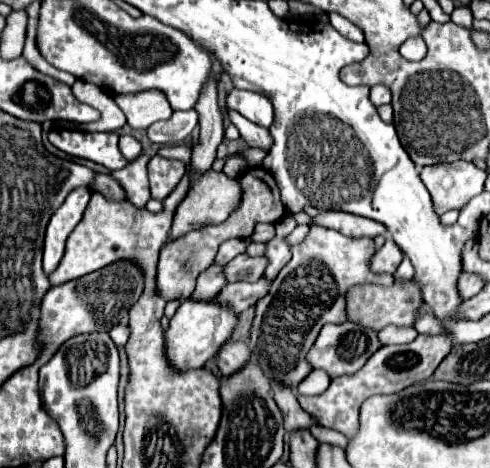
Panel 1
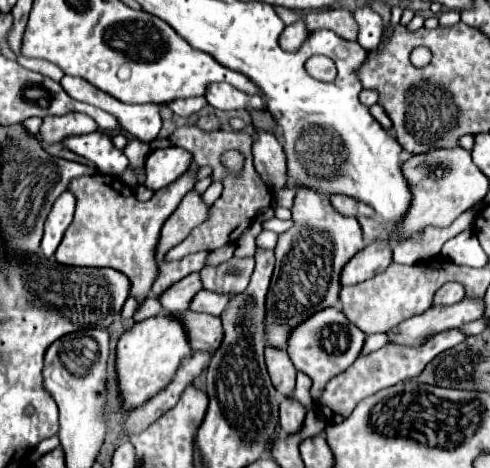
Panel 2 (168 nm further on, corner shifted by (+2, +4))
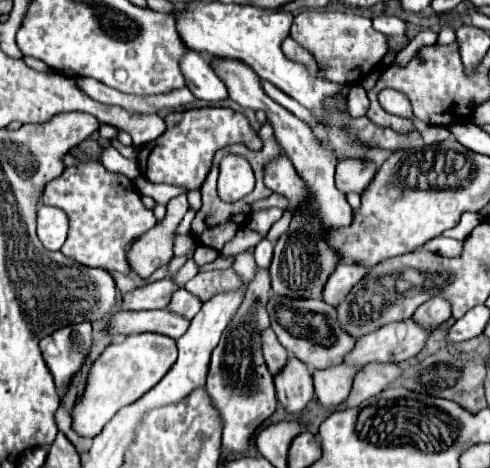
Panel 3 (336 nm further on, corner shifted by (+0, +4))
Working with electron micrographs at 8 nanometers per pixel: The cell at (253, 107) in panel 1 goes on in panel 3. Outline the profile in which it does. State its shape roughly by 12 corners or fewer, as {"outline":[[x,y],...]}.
{"outline":[[195,50],[183,56],[183,76],[195,98],[229,98],[223,80]]}

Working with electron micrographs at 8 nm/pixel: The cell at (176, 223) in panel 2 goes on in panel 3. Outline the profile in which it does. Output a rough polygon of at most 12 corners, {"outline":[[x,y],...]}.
{"outline":[[175,196],[167,214],[131,248],[131,268],[149,278],[173,258],[177,226],[189,210]]}

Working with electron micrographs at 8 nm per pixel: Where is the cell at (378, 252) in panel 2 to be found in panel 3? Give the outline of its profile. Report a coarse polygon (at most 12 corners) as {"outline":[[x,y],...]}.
{"outline":[[357,262],[335,268],[323,300],[337,306],[369,268]]}

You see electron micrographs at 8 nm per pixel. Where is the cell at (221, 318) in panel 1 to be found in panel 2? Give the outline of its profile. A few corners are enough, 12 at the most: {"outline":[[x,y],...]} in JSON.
{"outline":[[171,316],[135,322],[115,350],[121,408],[165,388],[191,354]]}

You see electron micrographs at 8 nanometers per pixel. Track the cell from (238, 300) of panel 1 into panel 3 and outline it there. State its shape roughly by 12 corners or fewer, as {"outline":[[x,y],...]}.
{"outline":[[179,288],[167,310],[191,318],[201,310],[195,294]]}

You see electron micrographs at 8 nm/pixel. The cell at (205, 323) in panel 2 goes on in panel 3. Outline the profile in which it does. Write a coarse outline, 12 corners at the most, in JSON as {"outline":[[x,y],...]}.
{"outline":[[169,310],[117,312],[107,332],[181,338],[191,320]]}

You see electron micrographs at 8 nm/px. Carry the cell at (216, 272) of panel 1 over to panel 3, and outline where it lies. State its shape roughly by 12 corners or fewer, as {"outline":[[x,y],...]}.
{"outline":[[163,278],[123,296],[123,310],[167,308],[179,290]]}

